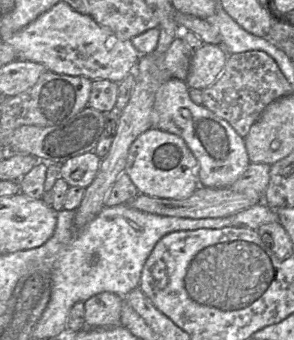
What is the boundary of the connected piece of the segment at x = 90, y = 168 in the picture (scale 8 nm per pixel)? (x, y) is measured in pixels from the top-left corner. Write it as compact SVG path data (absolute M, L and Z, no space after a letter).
M94 152L74 157L61 165L61 178L69 187L86 189L94 181L100 163L101 159Z

